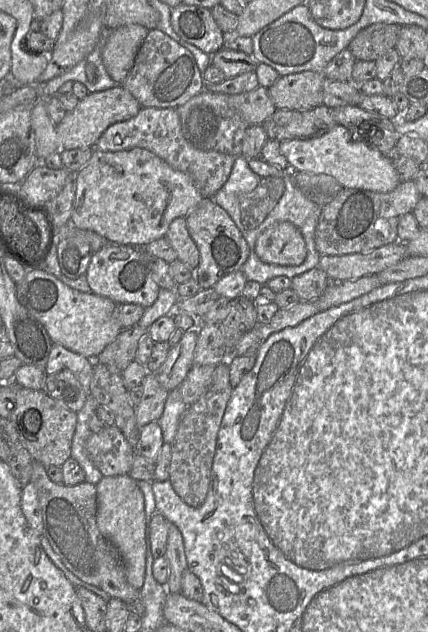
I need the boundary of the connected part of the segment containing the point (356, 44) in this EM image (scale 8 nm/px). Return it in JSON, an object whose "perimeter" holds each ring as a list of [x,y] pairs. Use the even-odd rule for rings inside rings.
{"perimeter":[[[371,24],[356,34],[348,49],[358,61],[375,61],[395,48],[400,29],[399,24]]]}

